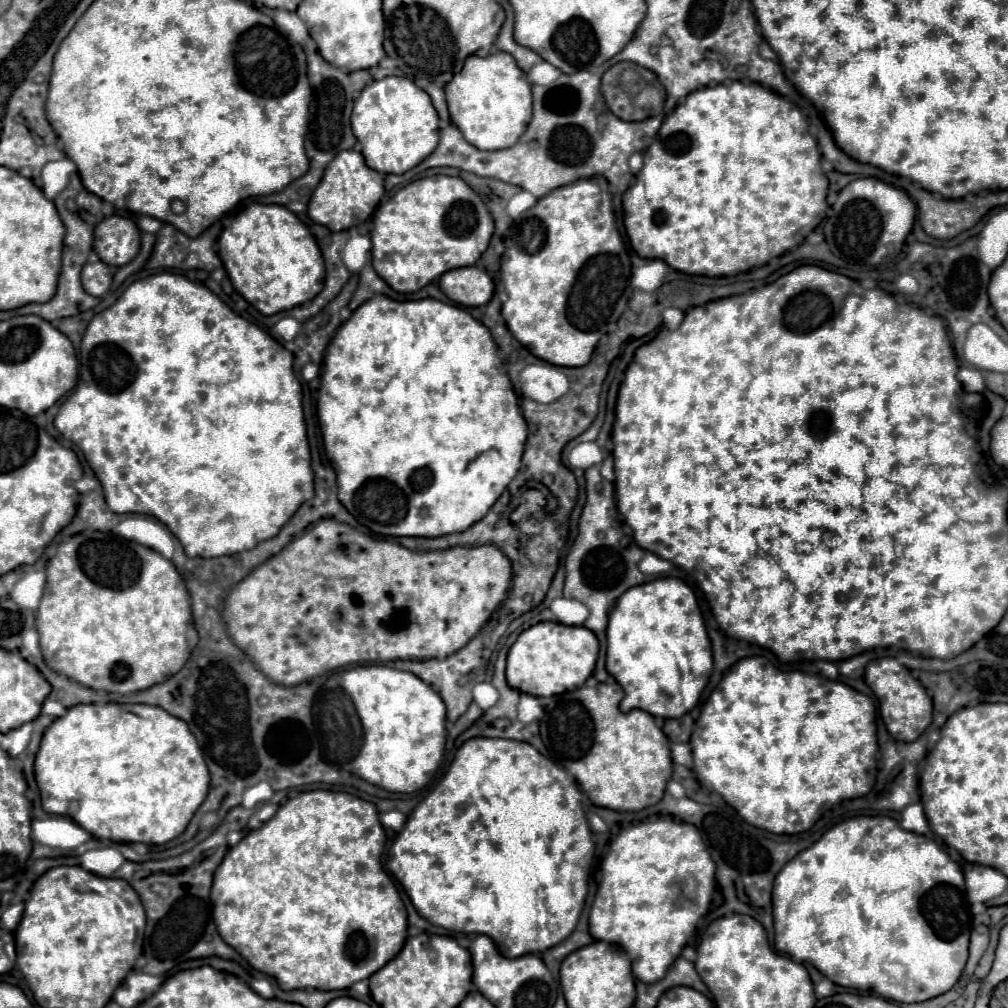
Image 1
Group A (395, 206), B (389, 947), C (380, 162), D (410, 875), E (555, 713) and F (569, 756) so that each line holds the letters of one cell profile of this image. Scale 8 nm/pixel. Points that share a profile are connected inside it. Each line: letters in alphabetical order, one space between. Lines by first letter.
A
B
C
D
E F

